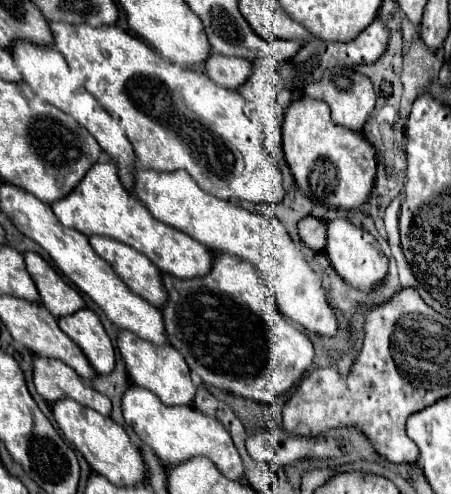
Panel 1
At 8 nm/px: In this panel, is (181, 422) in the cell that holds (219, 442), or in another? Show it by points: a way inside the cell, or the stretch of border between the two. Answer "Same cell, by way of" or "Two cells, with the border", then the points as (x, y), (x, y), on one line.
Same cell, by way of (204, 445)

